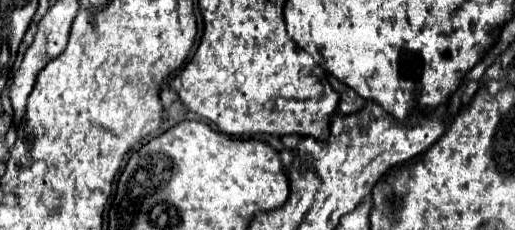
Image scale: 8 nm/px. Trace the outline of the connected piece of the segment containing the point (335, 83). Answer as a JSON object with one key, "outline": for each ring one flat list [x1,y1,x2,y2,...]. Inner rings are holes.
{"outline":[[329,76,329,82,333,88,337,88,339,92,339,112,341,114,349,114,349,112,355,112,355,110,361,110,365,106,365,100,355,92,351,90,349,86,341,84,337,78]]}

